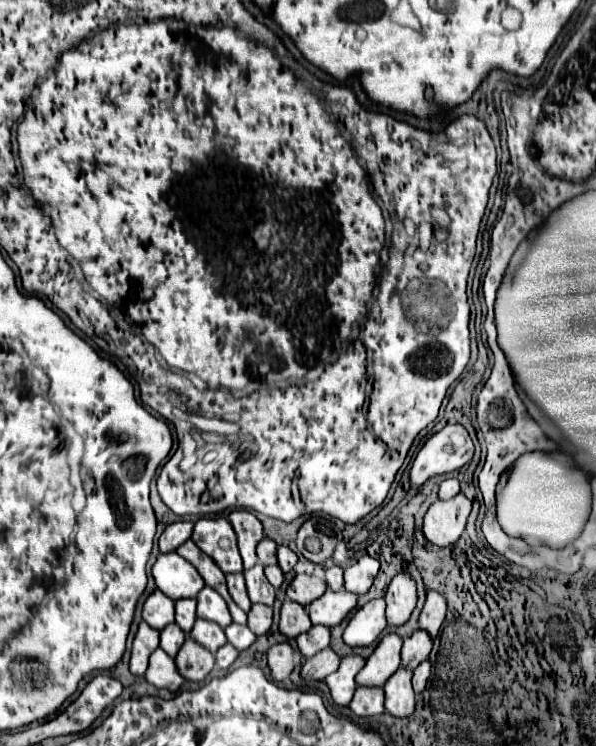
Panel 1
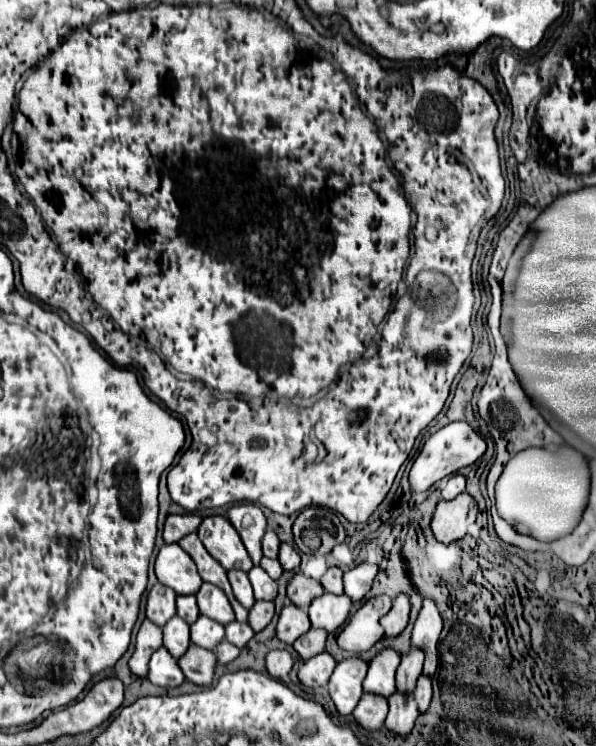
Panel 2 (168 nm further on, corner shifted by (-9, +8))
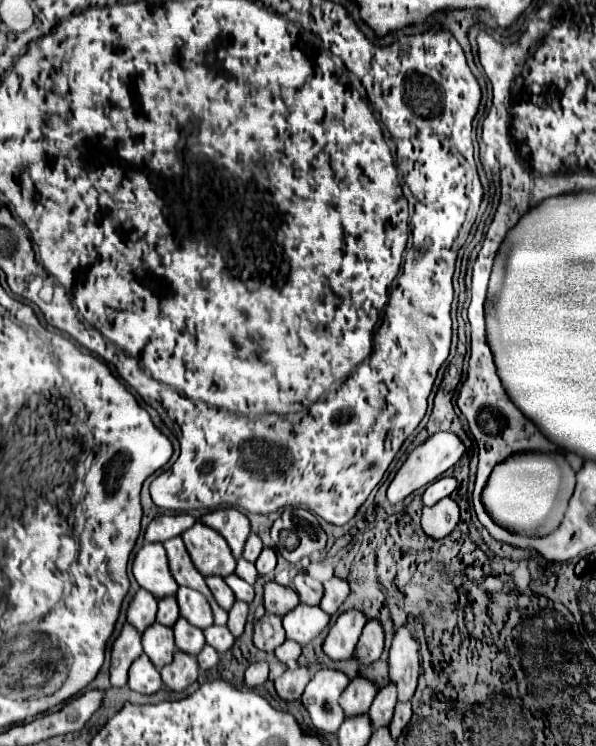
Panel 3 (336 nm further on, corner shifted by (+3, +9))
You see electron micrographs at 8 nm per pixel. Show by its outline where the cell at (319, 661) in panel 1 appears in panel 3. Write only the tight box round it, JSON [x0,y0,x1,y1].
[274,668,310,700]

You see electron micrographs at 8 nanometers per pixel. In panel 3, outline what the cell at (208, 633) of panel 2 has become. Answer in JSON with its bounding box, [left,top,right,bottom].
[172,618,204,656]

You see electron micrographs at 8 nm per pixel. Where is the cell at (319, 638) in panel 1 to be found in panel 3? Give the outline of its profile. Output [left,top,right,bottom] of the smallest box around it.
[276,640,302,666]

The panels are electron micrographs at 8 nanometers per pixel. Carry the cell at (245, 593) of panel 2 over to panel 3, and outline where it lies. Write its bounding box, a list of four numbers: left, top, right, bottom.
[206,576,234,610]

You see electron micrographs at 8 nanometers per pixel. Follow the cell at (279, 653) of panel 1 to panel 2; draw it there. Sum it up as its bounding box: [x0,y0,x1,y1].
[266,649,294,681]

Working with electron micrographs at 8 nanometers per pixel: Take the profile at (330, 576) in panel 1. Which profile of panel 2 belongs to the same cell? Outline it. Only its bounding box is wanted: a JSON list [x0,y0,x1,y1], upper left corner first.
[320,567,344,595]

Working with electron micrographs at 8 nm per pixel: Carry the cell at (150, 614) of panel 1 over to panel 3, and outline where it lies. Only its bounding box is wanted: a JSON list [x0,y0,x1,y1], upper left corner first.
[126,588,156,632]

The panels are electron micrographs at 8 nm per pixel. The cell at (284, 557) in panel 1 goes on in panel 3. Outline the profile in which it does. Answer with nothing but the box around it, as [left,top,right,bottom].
[254,548,276,576]

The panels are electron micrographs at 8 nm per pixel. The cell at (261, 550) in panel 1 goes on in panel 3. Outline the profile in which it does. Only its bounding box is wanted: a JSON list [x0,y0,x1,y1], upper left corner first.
[242,534,262,562]

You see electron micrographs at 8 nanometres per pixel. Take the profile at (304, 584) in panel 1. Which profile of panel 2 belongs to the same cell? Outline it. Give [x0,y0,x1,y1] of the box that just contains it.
[288,573,324,609]

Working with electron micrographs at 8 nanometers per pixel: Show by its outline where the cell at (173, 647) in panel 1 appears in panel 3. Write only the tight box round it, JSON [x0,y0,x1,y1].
[142,624,176,668]

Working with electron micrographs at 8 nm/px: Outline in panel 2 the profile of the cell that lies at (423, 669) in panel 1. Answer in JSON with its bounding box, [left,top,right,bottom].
[414,673,432,713]

